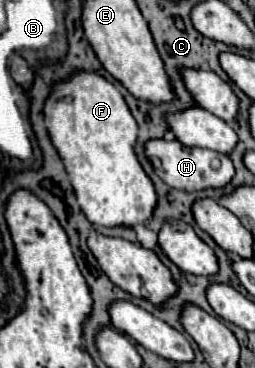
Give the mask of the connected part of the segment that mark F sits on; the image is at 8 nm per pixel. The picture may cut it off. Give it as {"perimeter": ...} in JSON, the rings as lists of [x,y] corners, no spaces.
{"perimeter":[[[78,73],[56,85],[44,107],[44,123],[66,165],[78,205],[90,223],[134,229],[152,217],[156,189],[134,151],[138,139],[136,119],[110,81],[98,73]]]}

